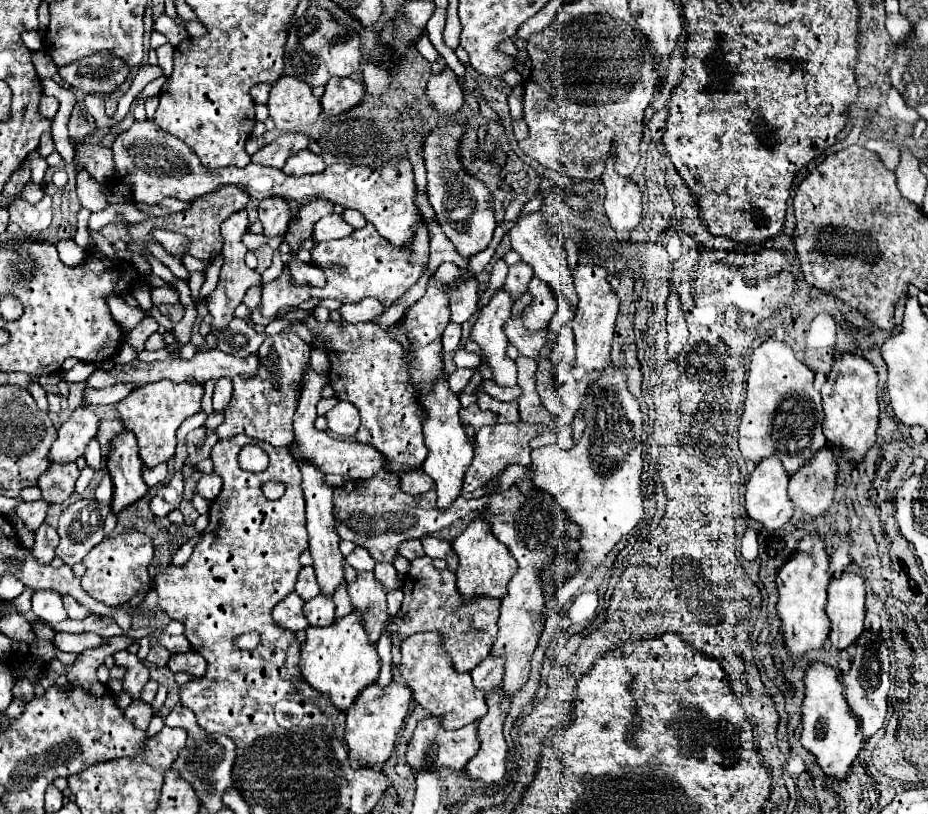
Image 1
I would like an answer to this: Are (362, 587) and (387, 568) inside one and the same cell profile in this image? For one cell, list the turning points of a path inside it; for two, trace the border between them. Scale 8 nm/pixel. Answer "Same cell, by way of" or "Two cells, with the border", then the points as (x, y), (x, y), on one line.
Two cells, with the border (374, 570), (375, 576), (377, 577), (379, 584), (382, 584), (383, 588), (386, 588), (387, 592)

